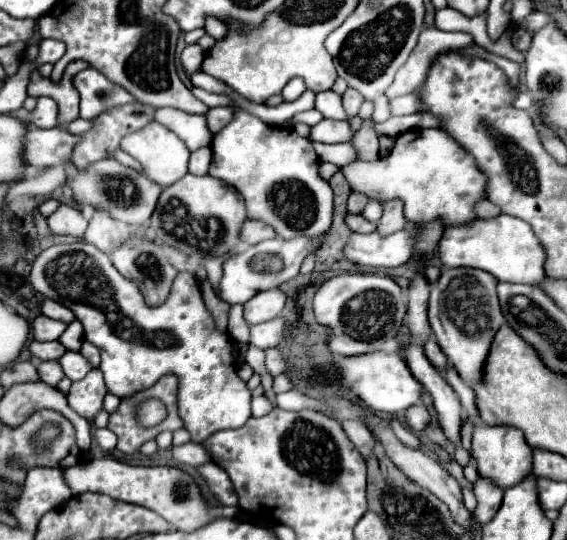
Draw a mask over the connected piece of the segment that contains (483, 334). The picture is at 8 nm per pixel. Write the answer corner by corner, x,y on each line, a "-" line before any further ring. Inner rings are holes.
443,268
441,278
433,284
429,296
429,324
447,360
459,376
471,386
481,378
483,362
495,330
505,324
495,294
497,280
477,268

